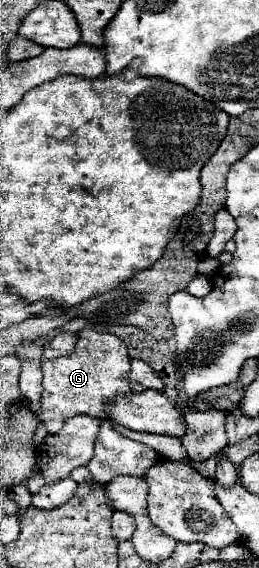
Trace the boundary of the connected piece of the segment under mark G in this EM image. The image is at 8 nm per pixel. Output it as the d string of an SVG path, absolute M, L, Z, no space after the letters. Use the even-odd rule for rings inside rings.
M82 329L78 333L76 349L70 357L48 359L42 363L44 371L44 395L42 395L42 415L48 433L60 431L66 419L84 413L98 419L106 419L104 403L116 395L126 395L130 391L130 357L126 343L110 333L98 333L92 329Z

